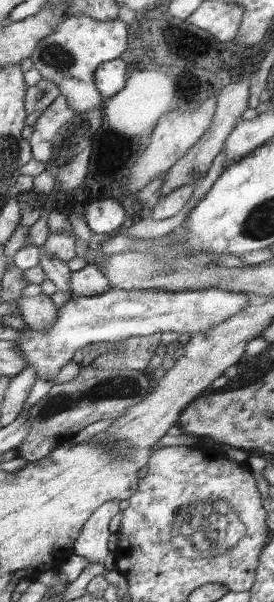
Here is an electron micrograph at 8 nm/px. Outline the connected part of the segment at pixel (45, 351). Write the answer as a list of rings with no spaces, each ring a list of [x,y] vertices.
[[[111,288],[102,295],[73,296],[65,306],[58,309],[57,320],[47,332],[29,328],[27,331],[20,331],[22,335],[16,340],[18,349],[27,360],[27,366],[33,366],[33,370],[37,372],[37,379],[23,405],[22,413],[31,410],[35,403],[50,394],[61,367],[73,360],[76,351],[87,345],[101,342],[116,343],[130,337],[160,335],[168,331],[180,335],[197,335],[209,331],[211,327],[218,326],[226,319],[233,318],[239,311],[245,311],[246,303],[249,303],[247,294],[221,288],[181,292],[126,291]]]

